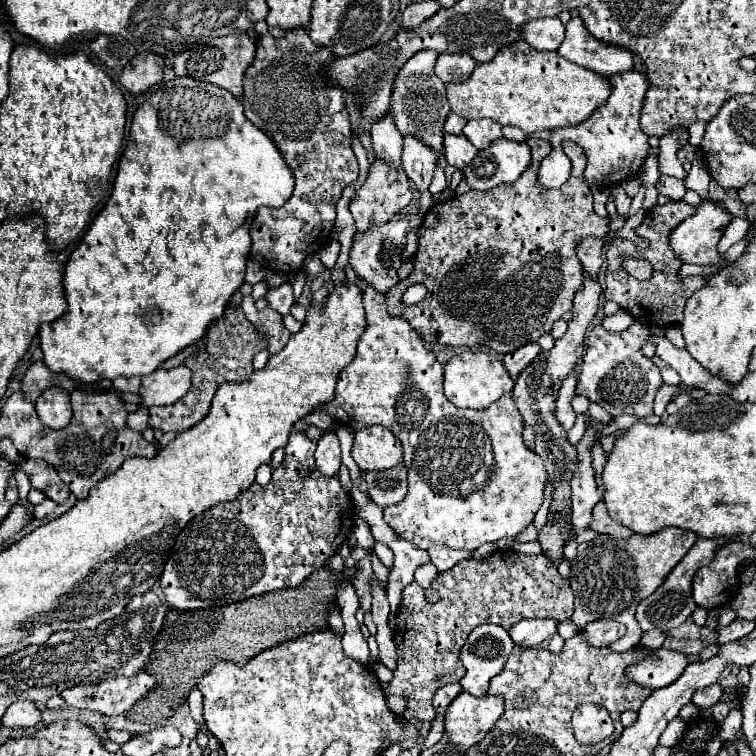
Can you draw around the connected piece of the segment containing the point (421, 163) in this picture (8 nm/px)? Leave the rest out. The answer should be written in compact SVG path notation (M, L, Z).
M404 136L402 168L420 190L420 210L428 210L432 206L432 196L428 192L428 186L430 186L436 164L438 164L436 150L432 150L430 146L426 146L422 140L414 136Z

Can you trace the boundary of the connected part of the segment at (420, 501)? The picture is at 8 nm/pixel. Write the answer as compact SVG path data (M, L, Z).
M350 265L346 266L345 273L348 280L360 282L366 290L364 308L368 328L358 342L356 358L338 376L336 398L330 406L322 406L322 410L354 430L382 424L402 442L408 468L408 494L406 500L384 508L386 524L420 550L428 550L432 544L446 544L456 550L476 550L486 542L516 538L532 524L542 504L546 470L542 458L522 442L524 422L512 396L502 396L486 410L464 410L450 404L442 390L444 366L436 356L422 346L422 340L406 320L388 316L384 294L370 288L366 280L356 276Z

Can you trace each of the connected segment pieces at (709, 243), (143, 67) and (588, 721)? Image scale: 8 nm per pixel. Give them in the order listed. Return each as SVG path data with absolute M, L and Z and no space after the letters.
M704 200L700 202L700 206L696 208L696 214L690 216L690 220L684 220L672 234L670 234L670 246L672 250L676 252L676 256L682 258L682 262L688 262L688 264L716 264L720 268L726 268L730 266L722 254L718 252L718 240L722 238L726 226L730 224L732 216L718 204L710 202L710 200Z
M142 52L136 54L120 72L118 82L122 84L122 88L126 88L132 94L142 94L148 88L152 88L154 84L162 82L162 74L164 74L164 60L158 54L150 54L150 52Z
M580 704L572 714L572 728L580 744L592 746L612 736L612 718L602 706Z

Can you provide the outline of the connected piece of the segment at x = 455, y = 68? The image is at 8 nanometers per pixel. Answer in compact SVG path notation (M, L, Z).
M440 54L436 62L436 76L444 82L464 82L470 78L472 70L476 68L476 60L462 54Z

